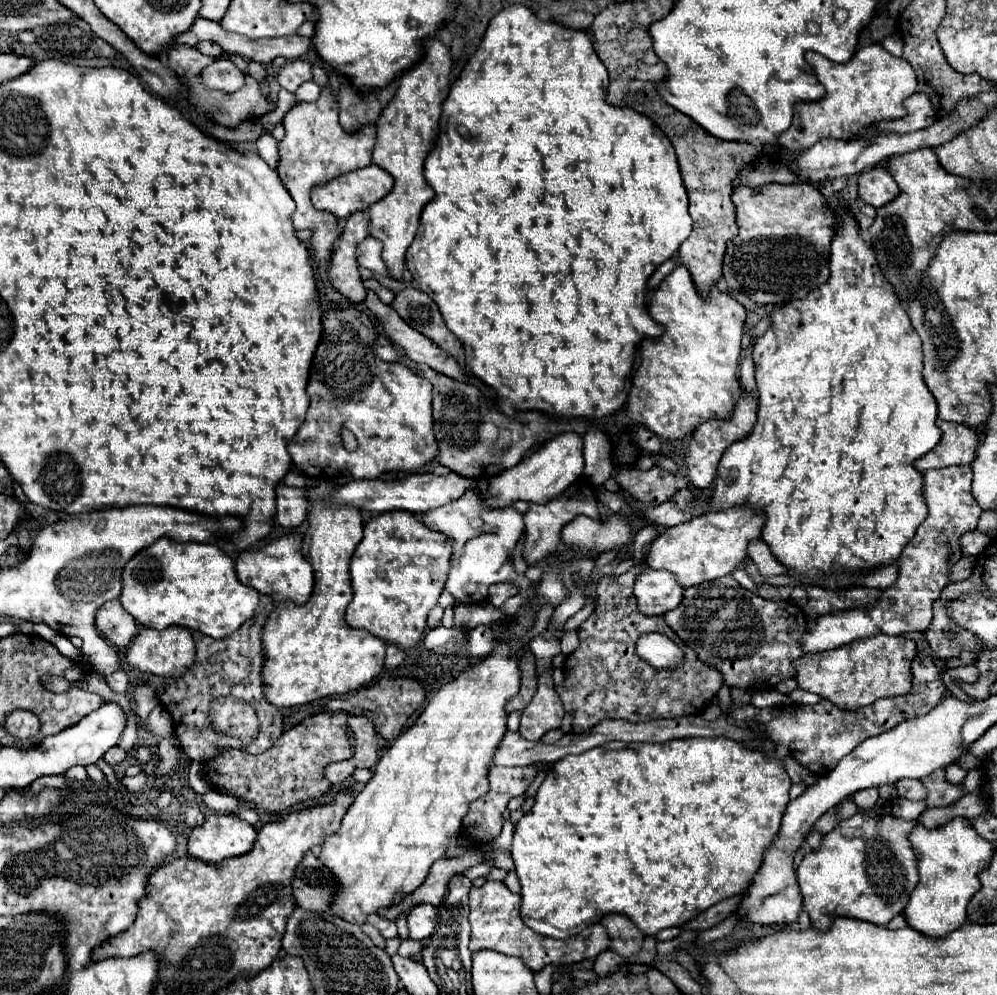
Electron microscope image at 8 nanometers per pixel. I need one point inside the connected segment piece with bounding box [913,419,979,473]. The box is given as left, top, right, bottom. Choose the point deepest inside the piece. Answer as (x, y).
(958, 443)

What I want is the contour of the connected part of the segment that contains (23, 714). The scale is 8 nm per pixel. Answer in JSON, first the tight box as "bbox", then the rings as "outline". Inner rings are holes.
{"bbox":[5,711,41,739],"outline":[[[13,711],[5,717],[5,731],[15,739],[33,739],[41,731],[41,721],[31,711]]]}

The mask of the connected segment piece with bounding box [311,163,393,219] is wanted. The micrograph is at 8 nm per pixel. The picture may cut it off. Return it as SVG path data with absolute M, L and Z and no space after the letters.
M371 163L369 167L365 167L365 169L357 169L357 171L353 171L353 173L345 173L345 175L339 175L337 179L333 179L331 183L325 183L325 185L321 185L321 187L317 187L315 191L313 191L313 205L317 207L317 209L321 209L321 211L329 211L329 213L333 213L335 217L339 217L339 219L347 219L351 213L355 213L355 211L365 211L365 209L369 209L373 203L377 203L379 199L383 199L389 191L391 191L391 187L393 187L393 177L385 171L385 169L381 169L381 167L377 167L375 163Z

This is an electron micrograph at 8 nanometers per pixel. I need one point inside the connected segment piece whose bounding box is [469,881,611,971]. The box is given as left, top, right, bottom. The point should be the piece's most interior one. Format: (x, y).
(497, 924)

